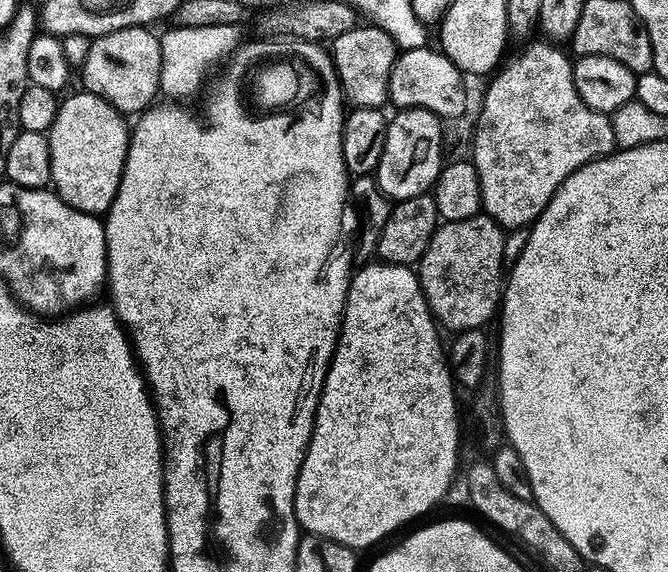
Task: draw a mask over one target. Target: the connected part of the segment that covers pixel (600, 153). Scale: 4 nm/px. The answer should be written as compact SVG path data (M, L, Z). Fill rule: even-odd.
M540 40L526 45L487 81L489 84L480 104L480 117L476 126L474 122L474 135L471 137L470 160L476 165L480 179L483 215L498 221L505 230L531 226L542 210L546 210L558 186L562 186L574 170L617 151L611 119L603 112L590 110L586 102L582 102L572 81L572 60L564 57L560 49L563 47Z

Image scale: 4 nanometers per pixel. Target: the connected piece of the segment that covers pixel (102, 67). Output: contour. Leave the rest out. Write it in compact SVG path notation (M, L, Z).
M144 26L119 28L91 41L89 54L82 65L83 87L98 98L110 102L121 114L140 114L153 103L160 92L160 71L164 49L159 35Z

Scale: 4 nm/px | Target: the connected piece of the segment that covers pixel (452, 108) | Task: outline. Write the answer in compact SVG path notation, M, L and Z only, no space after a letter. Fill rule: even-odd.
M435 47L405 48L399 53L390 70L388 99L397 109L425 108L441 118L460 118L468 108L468 92L464 89L465 77L450 62L443 51Z

